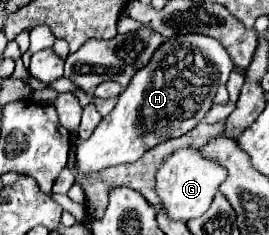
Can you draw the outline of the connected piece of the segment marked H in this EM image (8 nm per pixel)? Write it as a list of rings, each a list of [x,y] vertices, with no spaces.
[[[190,33],[166,39],[150,63],[132,77],[126,91],[120,93],[116,107],[94,129],[92,137],[78,141],[78,173],[92,175],[106,167],[134,163],[144,155],[144,151],[164,139],[180,137],[192,131],[210,111],[218,87],[228,81],[234,69],[236,65],[232,63],[228,51],[212,37]]]

